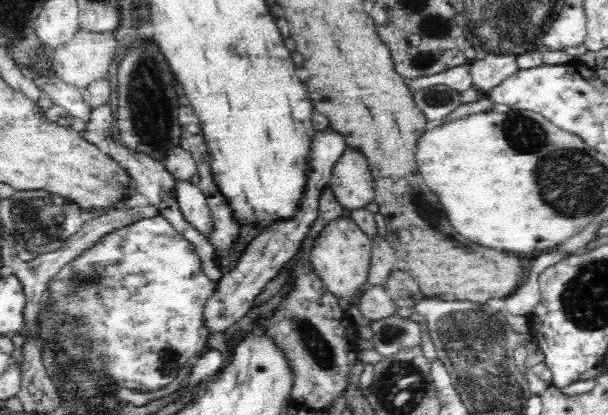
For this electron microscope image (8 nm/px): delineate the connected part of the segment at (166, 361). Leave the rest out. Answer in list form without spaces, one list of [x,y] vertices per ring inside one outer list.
[[[158,214],[157,216],[144,218],[136,221],[136,223],[125,225],[122,228],[116,228],[115,231],[108,232],[107,235],[100,237],[94,245],[88,247],[80,255],[75,256],[74,259],[59,268],[59,271],[48,279],[47,288],[48,293],[54,299],[54,309],[62,311],[62,313],[68,313],[68,315],[74,315],[80,321],[80,327],[70,327],[70,329],[76,331],[80,337],[84,337],[84,335],[94,337],[94,347],[96,347],[96,351],[100,355],[92,357],[90,363],[106,361],[106,363],[102,363],[102,367],[104,367],[104,373],[108,375],[110,383],[114,383],[118,387],[128,387],[128,389],[134,389],[134,391],[156,391],[156,389],[162,389],[164,385],[172,383],[178,377],[180,369],[188,363],[188,359],[192,355],[200,353],[204,347],[207,347],[210,331],[206,326],[204,312],[208,299],[215,291],[215,283],[204,274],[201,263],[202,260],[200,260],[194,246],[182,237],[164,216]]]

